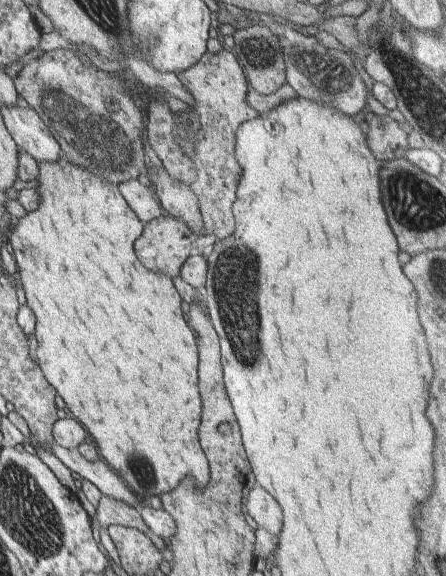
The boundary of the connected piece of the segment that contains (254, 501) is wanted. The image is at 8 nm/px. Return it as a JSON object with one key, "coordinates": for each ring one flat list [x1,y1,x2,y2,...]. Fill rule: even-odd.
{"coordinates":[[256,484,246,496,245,515,254,521,259,528,264,528,272,534,280,534,282,528,282,508,275,498]]}

